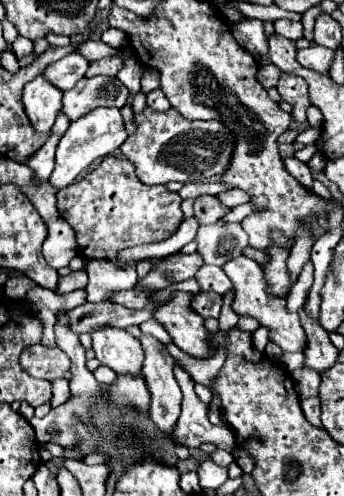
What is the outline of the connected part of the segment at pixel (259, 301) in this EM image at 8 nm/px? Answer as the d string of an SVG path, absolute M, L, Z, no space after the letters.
M236 256L232 260L228 260L224 264L224 272L228 274L228 278L234 284L234 304L232 308L236 310L238 316L248 314L258 318L258 322L262 326L270 328L270 338L284 350L284 352L304 352L308 346L308 338L306 332L300 324L300 316L298 314L290 314L286 310L286 300L272 300L272 296L268 296L268 292L264 292L264 274L260 272L258 262L246 258L246 256Z

